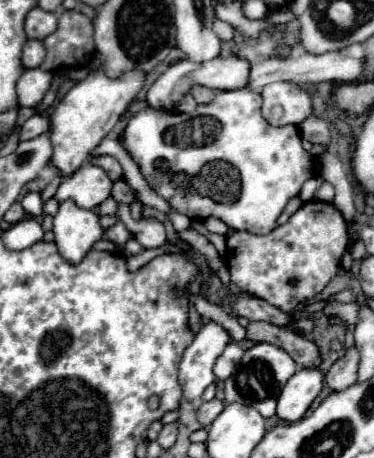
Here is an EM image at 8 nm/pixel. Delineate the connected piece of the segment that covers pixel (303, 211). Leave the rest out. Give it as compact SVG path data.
M314 200L302 204L286 224L266 236L250 232L230 234L226 238L224 258L228 260L232 282L284 312L292 312L296 304L304 302L304 296L312 298L320 294L338 272L340 258L348 248L348 224L340 210L330 202Z

